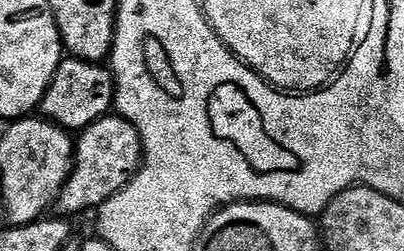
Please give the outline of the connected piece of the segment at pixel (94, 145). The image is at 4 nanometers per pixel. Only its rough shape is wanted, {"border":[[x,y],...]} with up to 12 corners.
{"border":[[107,116],[76,138],[59,215],[97,211],[134,179],[142,141]]}

